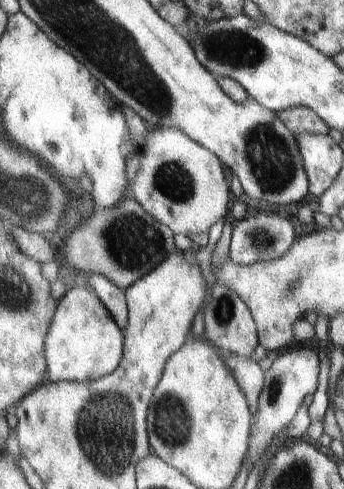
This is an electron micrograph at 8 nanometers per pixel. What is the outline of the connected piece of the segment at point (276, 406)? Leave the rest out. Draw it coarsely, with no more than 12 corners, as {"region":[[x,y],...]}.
{"region":[[315,345],[289,348],[265,372],[248,462],[318,390]]}

